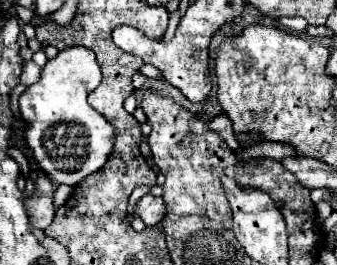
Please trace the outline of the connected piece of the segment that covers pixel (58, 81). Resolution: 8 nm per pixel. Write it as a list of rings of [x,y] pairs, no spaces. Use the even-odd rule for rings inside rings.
[[[70,47],[50,59],[40,79],[20,95],[20,113],[26,121],[24,137],[38,167],[56,183],[78,185],[86,175],[98,171],[114,145],[114,129],[96,113],[86,97],[100,85],[102,73],[96,55],[86,47]]]

